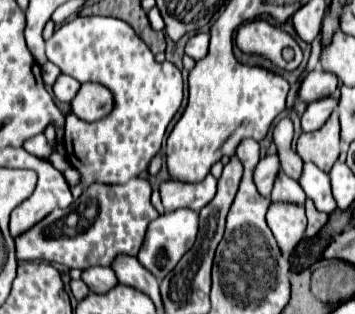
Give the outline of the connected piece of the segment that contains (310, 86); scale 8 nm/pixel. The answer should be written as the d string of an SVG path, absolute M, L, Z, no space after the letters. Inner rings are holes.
M312 70L304 76L300 90L298 90L298 100L310 104L312 100L320 100L330 96L338 88L338 78L330 72L324 70Z

